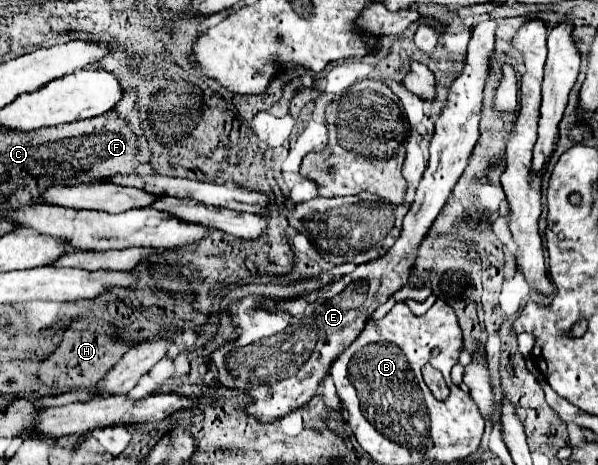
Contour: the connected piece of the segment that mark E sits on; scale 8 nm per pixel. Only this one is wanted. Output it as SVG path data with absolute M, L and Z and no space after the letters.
M485 18L471 34L463 72L449 86L447 104L435 120L435 134L429 146L429 166L417 188L415 202L403 220L403 230L395 246L385 256L359 264L355 272L341 276L317 292L309 292L293 300L247 296L245 306L233 314L233 322L241 326L241 336L217 350L211 356L209 368L215 374L227 374L225 384L229 388L255 398L255 404L247 408L251 416L271 422L285 416L289 410L307 406L315 398L323 378L329 374L335 358L359 336L359 330L363 330L375 308L405 286L423 236L445 206L477 144L483 88L493 56L493 32L493 18Z

